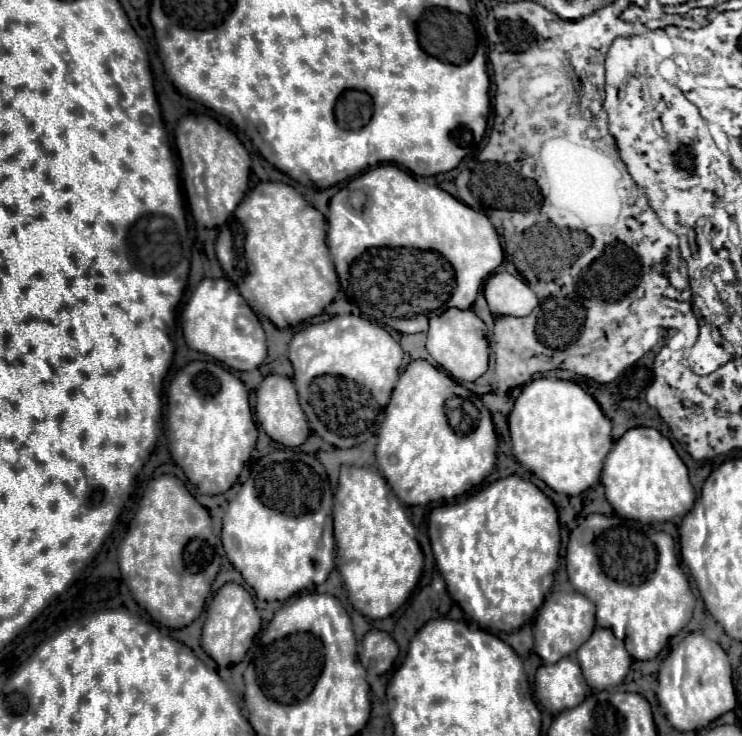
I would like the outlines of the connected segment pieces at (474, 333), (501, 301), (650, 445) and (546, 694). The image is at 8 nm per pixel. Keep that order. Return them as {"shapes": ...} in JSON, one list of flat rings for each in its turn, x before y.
{"shapes":[[[451,307,445,313,429,319,427,351,445,371,451,373,455,381,475,381,487,371,487,361,489,361,487,327,471,309,461,311]],[[507,271,493,273,485,283,485,299,495,317,525,317,537,307,537,297,529,285]],[[629,429,609,451,603,463,601,483,605,497,617,515,637,519,641,523,663,523,689,513,695,501,695,491,687,475,685,463,679,459,671,441,657,429]],[[563,657,553,665,541,665,535,675,535,697,549,713,561,713,577,707,587,695,587,683,581,667,571,657]]]}

